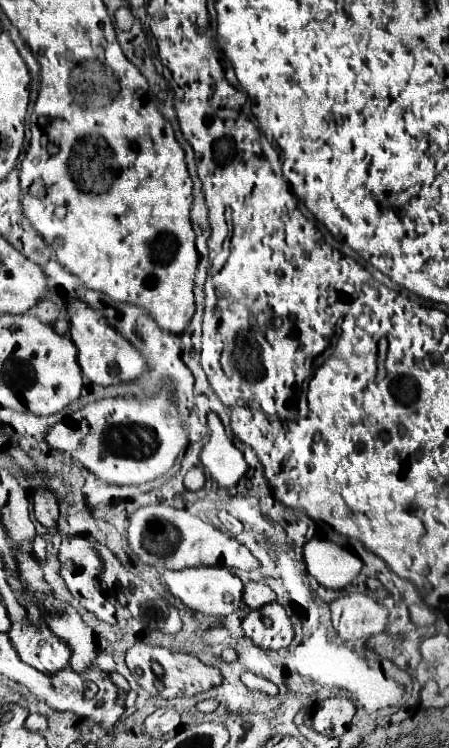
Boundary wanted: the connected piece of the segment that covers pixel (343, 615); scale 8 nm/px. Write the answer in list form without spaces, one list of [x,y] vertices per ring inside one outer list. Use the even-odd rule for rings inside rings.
[[[349,592],[335,598],[331,604],[333,626],[343,640],[367,640],[381,634],[387,626],[387,610],[377,598],[361,592]]]

